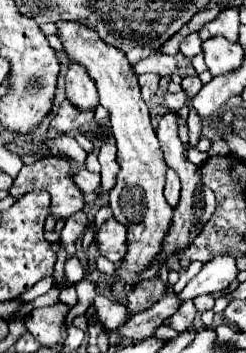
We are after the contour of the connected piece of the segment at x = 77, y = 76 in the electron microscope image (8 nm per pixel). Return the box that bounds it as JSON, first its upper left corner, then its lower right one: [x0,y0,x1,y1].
[67,63,99,111]

